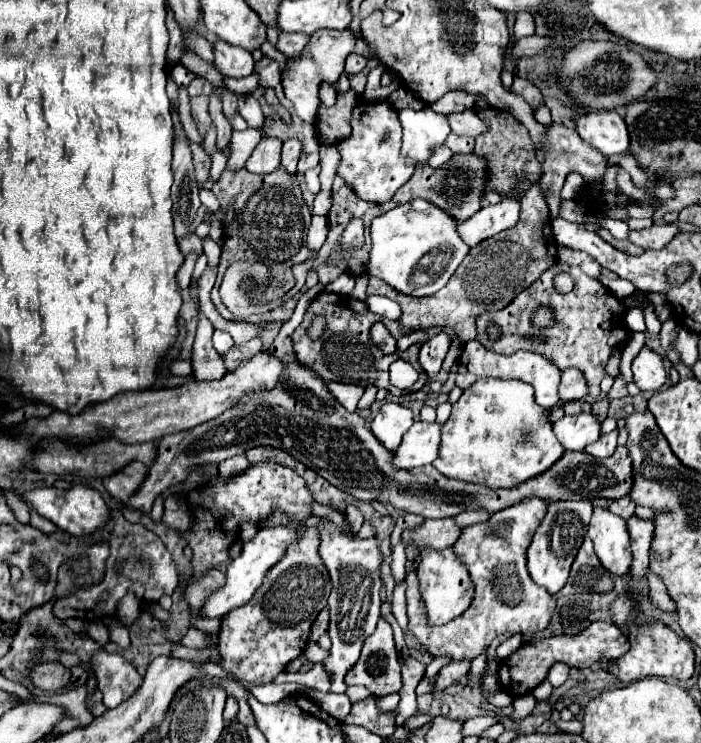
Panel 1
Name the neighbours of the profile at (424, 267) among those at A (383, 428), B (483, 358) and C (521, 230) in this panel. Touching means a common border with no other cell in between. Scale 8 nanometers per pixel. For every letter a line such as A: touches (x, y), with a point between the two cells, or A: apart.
A: apart
B: apart
C: touches (415, 296)

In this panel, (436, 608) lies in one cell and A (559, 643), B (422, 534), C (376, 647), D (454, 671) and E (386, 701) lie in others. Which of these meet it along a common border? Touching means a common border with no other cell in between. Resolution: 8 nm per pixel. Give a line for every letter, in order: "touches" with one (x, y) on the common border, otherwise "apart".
A: apart
B: touches (435, 548)
C: apart
D: apart
E: apart

